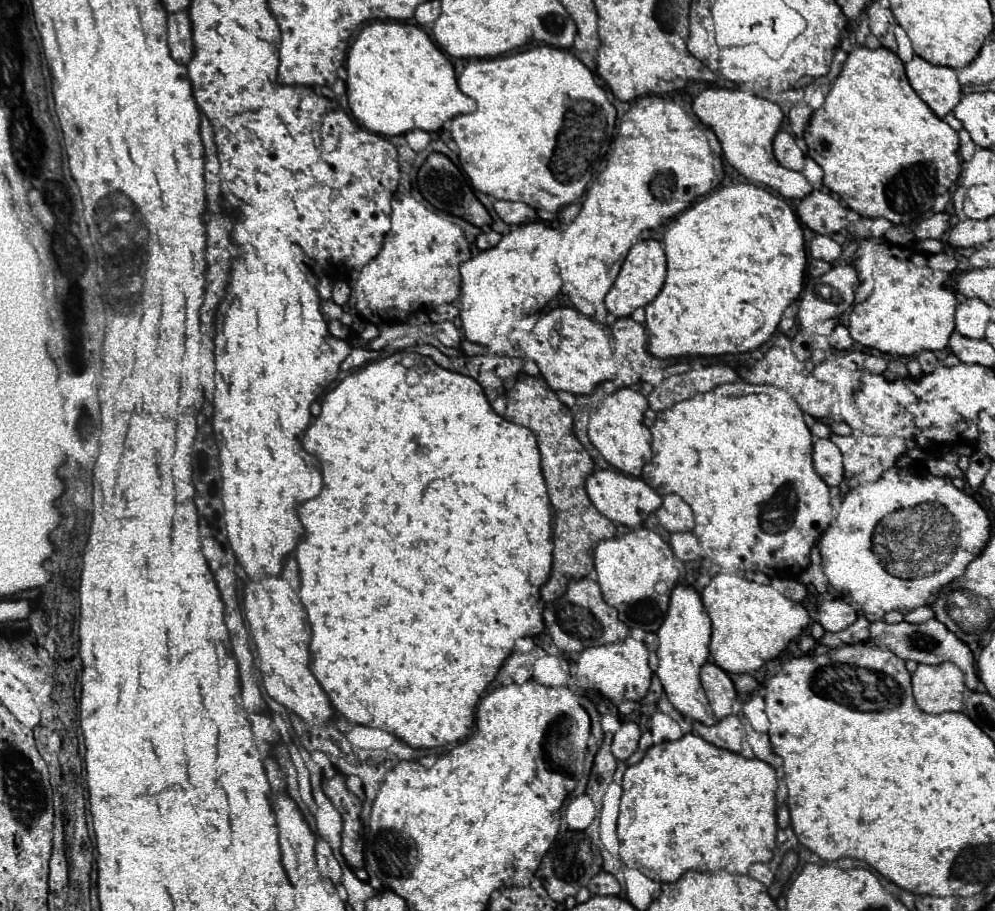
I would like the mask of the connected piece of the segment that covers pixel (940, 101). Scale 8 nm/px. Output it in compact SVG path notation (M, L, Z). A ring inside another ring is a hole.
M914 57L906 65L906 71L912 89L936 117L944 119L962 99L962 85L958 83L958 73L954 69L930 65L928 61Z

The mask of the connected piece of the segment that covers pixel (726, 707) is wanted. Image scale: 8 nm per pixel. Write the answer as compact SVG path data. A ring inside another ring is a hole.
M704 663L702 667L702 685L706 689L706 695L710 699L710 705L718 719L724 719L732 711L732 703L736 699L734 683L730 681L728 673L720 669L716 663Z

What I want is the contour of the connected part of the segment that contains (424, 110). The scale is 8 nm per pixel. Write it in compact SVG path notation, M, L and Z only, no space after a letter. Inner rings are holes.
M374 21L362 29L346 61L348 99L362 127L384 137L404 135L412 129L438 131L446 121L478 107L456 85L450 59L416 25Z

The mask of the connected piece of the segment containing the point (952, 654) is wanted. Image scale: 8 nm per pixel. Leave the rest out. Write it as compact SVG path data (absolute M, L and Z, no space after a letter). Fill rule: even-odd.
M928 619L920 625L912 625L912 623L886 623L886 621L874 621L870 623L870 643L878 645L878 647L886 647L890 651L894 651L894 655L898 655L900 659L912 659L916 663L922 665L940 665L944 661L952 661L956 663L964 673L966 673L966 687L968 691L978 691L978 675L974 671L973 653L962 641L956 639L954 633L950 633L942 623L938 623L936 619Z

